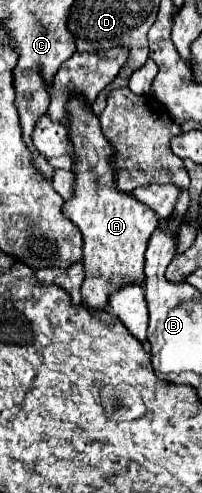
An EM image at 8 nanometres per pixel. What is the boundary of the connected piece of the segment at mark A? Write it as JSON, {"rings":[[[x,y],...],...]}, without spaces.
{"rings":[[[71,96],[67,102],[67,120],[69,120],[69,136],[75,148],[77,160],[73,162],[73,198],[65,200],[63,214],[77,224],[83,234],[83,266],[85,280],[81,286],[83,302],[91,308],[105,308],[107,296],[123,288],[127,284],[143,282],[143,266],[145,266],[145,250],[149,236],[159,226],[159,216],[143,202],[135,200],[131,194],[123,194],[115,186],[115,170],[111,166],[111,158],[115,154],[113,146],[107,142],[99,128],[97,116],[89,110],[83,96]]]}

